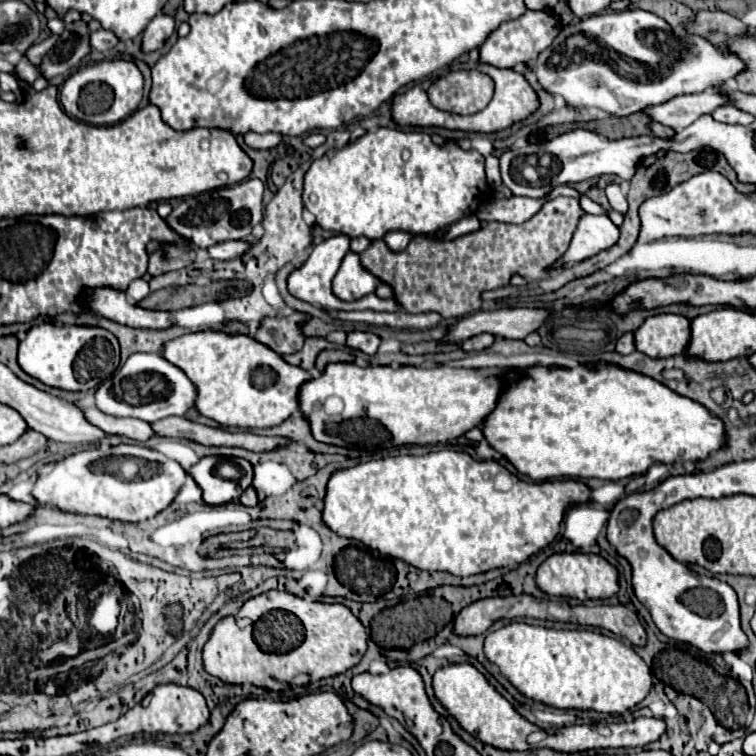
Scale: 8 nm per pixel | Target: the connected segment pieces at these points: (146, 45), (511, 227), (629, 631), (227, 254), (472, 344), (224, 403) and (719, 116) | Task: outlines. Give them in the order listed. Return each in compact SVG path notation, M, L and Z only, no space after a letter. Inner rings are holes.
M157 14L149 26L145 28L143 32L143 42L141 42L141 50L143 52L155 52L159 50L167 40L169 36L175 32L175 22L171 16L167 14Z
M559 196L559 198L543 204L543 208L531 220L527 220L523 224L489 222L483 228L479 228L477 232L459 236L451 242L415 236L405 250L393 252L383 240L373 240L371 246L365 252L361 252L361 264L371 274L375 274L381 282L385 282L393 288L395 300L405 312L419 314L419 312L433 310L433 312L439 312L443 318L463 318L481 308L483 292L507 286L513 274L519 274L525 280L543 280L543 278L551 276L551 266L565 254L565 248L569 246L569 240L573 238L573 232L577 230L581 216L585 216L585 210L581 208L579 200Z
M575 604L573 606L573 622L583 624L583 626L593 626L593 628L605 628L611 630L617 636L627 638L635 646L643 646L647 640L645 628L641 626L637 614L625 606L583 606Z
M227 240L227 242L221 242L221 244L211 246L209 248L209 254L215 260L233 260L233 258L245 256L251 246L253 244L247 242L247 240Z
M481 334L481 336L473 336L473 338L465 340L465 342L461 344L461 348L463 348L465 352L479 352L479 350L485 350L485 348L489 348L489 346L493 344L493 340L495 340L495 336Z
M207 328L177 336L163 344L161 356L181 368L197 388L197 412L223 428L271 428L281 424L297 410L297 390L311 378L307 370L287 364L277 352L249 334L229 334L225 330ZM257 368L269 370L261 374L259 386L253 382Z
M721 106L721 108L717 108L717 110L713 112L713 118L715 118L717 122L743 124L743 126L747 126L747 124L751 124L751 122L755 120L755 116L751 116L751 114L747 114L747 112L741 112L741 110L735 108L735 106Z

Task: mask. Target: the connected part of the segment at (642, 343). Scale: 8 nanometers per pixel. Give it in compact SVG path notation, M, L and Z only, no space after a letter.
M679 314L649 316L633 334L635 348L649 358L669 358L683 354L689 342L689 320Z

